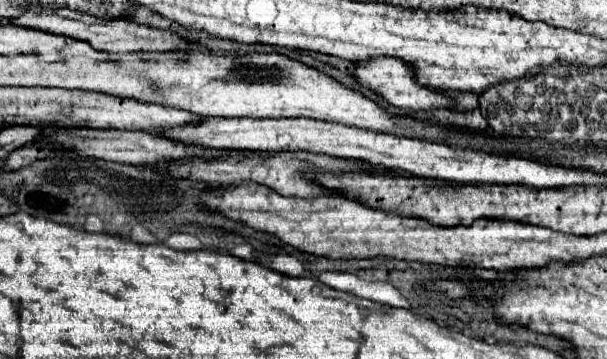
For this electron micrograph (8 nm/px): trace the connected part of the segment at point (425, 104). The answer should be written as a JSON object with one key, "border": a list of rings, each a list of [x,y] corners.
{"border":[[[377,57],[373,61],[361,61],[355,63],[355,71],[353,77],[357,79],[357,83],[369,91],[373,91],[375,95],[381,95],[389,105],[399,107],[399,109],[407,109],[407,111],[431,111],[431,109],[439,109],[439,107],[451,107],[453,101],[437,91],[431,91],[423,85],[417,85],[417,81],[413,79],[413,69],[411,65],[407,65],[401,59],[393,59],[393,57]]]}

